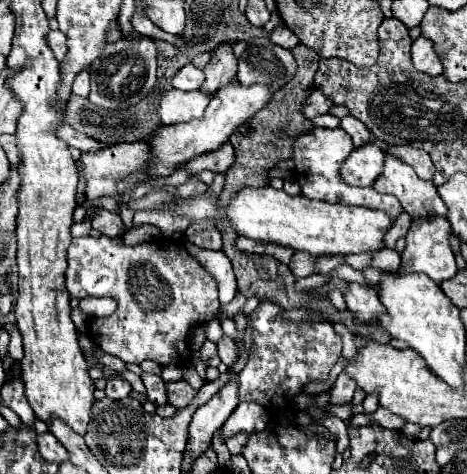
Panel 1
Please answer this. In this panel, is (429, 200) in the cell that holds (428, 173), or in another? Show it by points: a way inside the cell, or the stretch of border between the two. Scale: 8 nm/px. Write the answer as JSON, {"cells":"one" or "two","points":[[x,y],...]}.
{"cells":"two","points":[[387,152],[402,161],[408,162],[424,181],[433,182]]}

